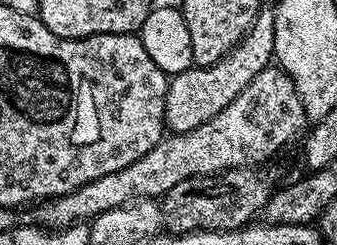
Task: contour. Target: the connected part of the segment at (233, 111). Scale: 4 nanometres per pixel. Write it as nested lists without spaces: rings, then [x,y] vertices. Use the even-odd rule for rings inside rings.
[[[278,66],[266,67],[217,117],[205,121],[205,125],[180,135],[168,134],[145,157],[133,161],[133,165],[125,165],[117,173],[105,173],[105,177],[97,177],[97,181],[89,181],[68,195],[46,200],[39,211],[42,226],[58,229],[70,223],[90,221],[111,207],[134,203],[136,199],[162,197],[173,185],[198,175],[217,175],[234,167],[254,168],[259,165],[255,163],[273,158],[282,147],[289,146],[295,138],[298,140],[308,123],[294,81]]]

